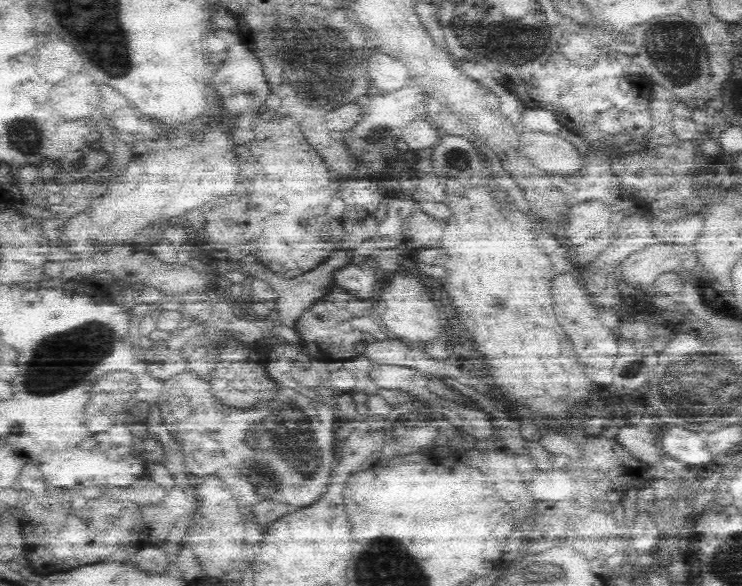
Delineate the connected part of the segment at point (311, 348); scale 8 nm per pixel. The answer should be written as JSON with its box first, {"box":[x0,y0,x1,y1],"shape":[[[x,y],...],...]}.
{"box":[293,285,378,367],"shape":[[[334,285],[328,296],[309,306],[305,310],[305,314],[302,314],[295,322],[293,327],[295,339],[314,361],[324,363],[326,367],[338,365],[355,356],[360,356],[363,354],[366,344],[374,342],[374,338],[378,338],[378,332],[376,334],[360,332],[358,328],[352,326],[352,322],[354,322],[354,318],[360,318],[360,316],[376,318],[374,305],[375,299],[356,299],[338,285]]]}

